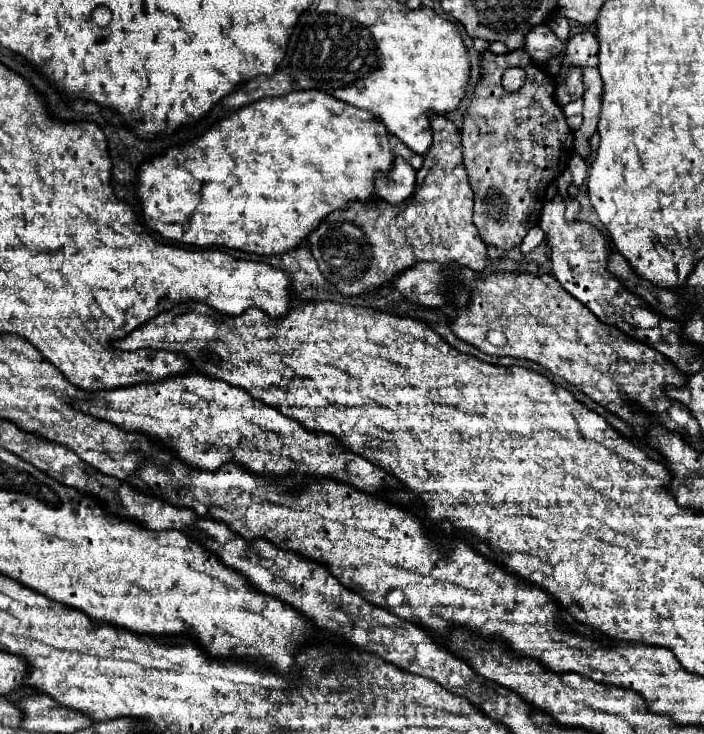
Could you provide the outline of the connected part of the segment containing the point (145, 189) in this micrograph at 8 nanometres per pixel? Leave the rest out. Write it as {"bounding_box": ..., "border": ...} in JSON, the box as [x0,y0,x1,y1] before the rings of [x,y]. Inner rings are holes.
{"bounding_box":[138,90,394,256],"border":[[[294,90],[286,96],[278,96],[278,98],[268,98],[268,100],[258,100],[250,106],[240,108],[238,112],[230,114],[228,118],[220,120],[218,124],[214,124],[206,134],[202,134],[200,138],[196,138],[194,142],[190,142],[184,148],[172,148],[162,156],[154,156],[154,160],[148,160],[140,166],[140,174],[138,174],[138,198],[144,210],[144,220],[146,224],[156,230],[158,234],[162,234],[168,240],[176,240],[182,244],[190,244],[190,246],[200,246],[200,248],[210,248],[210,246],[224,246],[224,248],[234,248],[234,250],[242,250],[248,254],[258,254],[258,256],[272,256],[272,254],[284,254],[288,250],[294,250],[302,240],[308,238],[310,232],[314,232],[320,222],[334,210],[344,210],[352,200],[358,202],[372,202],[376,198],[376,176],[380,172],[388,174],[392,168],[394,156],[388,144],[388,132],[386,126],[382,124],[382,120],[378,116],[374,116],[368,110],[360,110],[356,106],[344,104],[342,100],[336,100],[332,96],[328,96],[326,92],[318,92],[318,90]]]}

